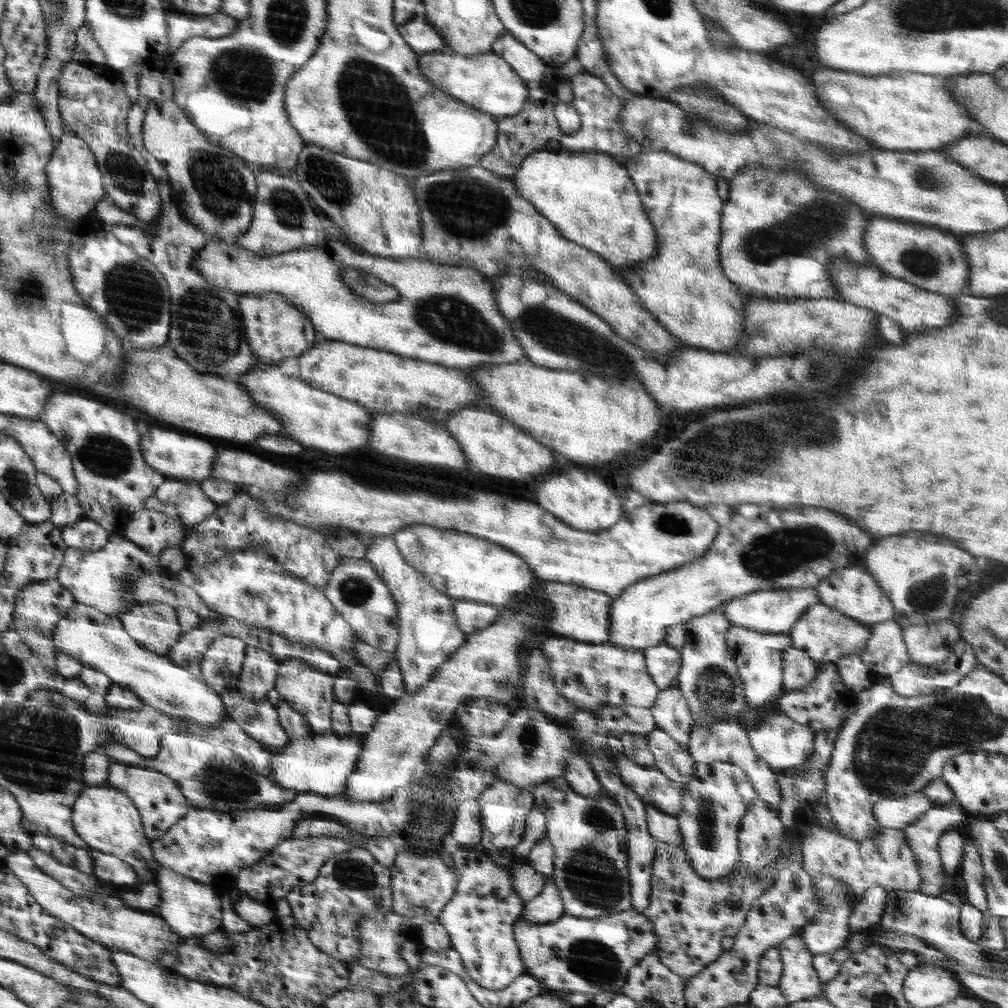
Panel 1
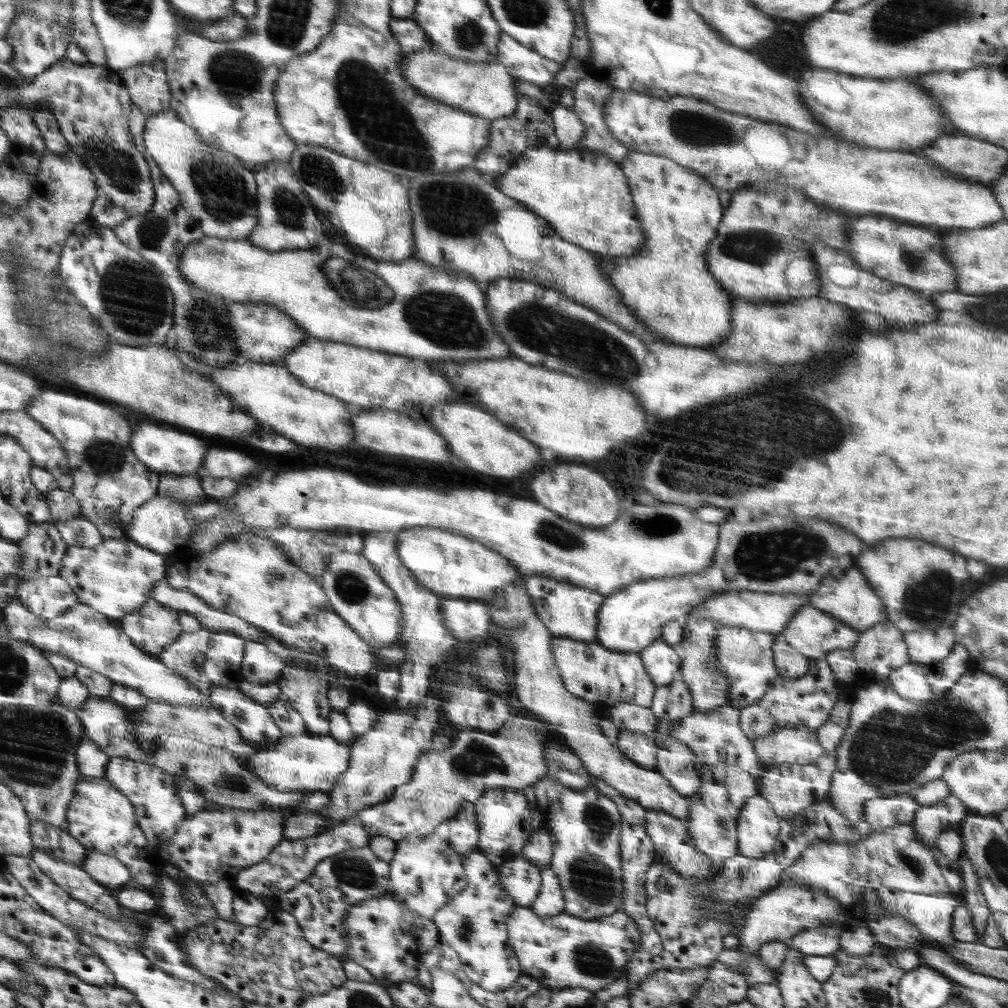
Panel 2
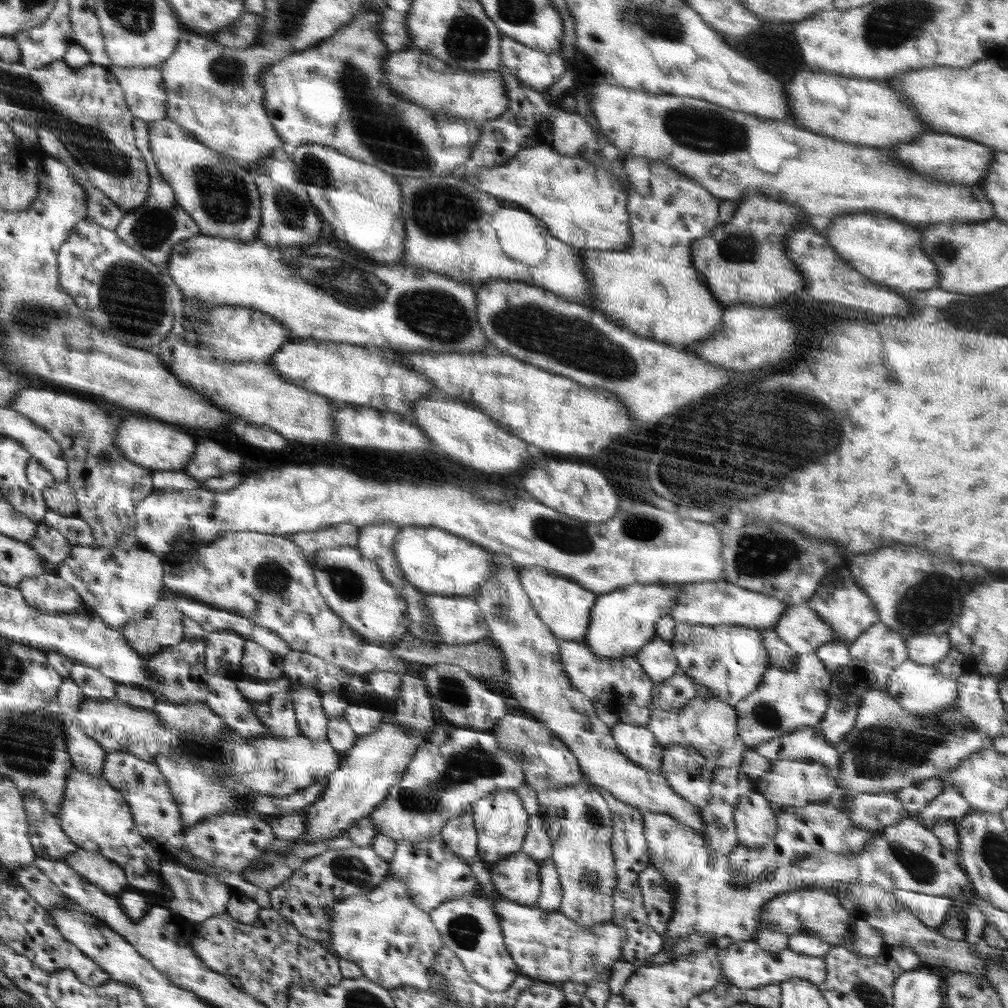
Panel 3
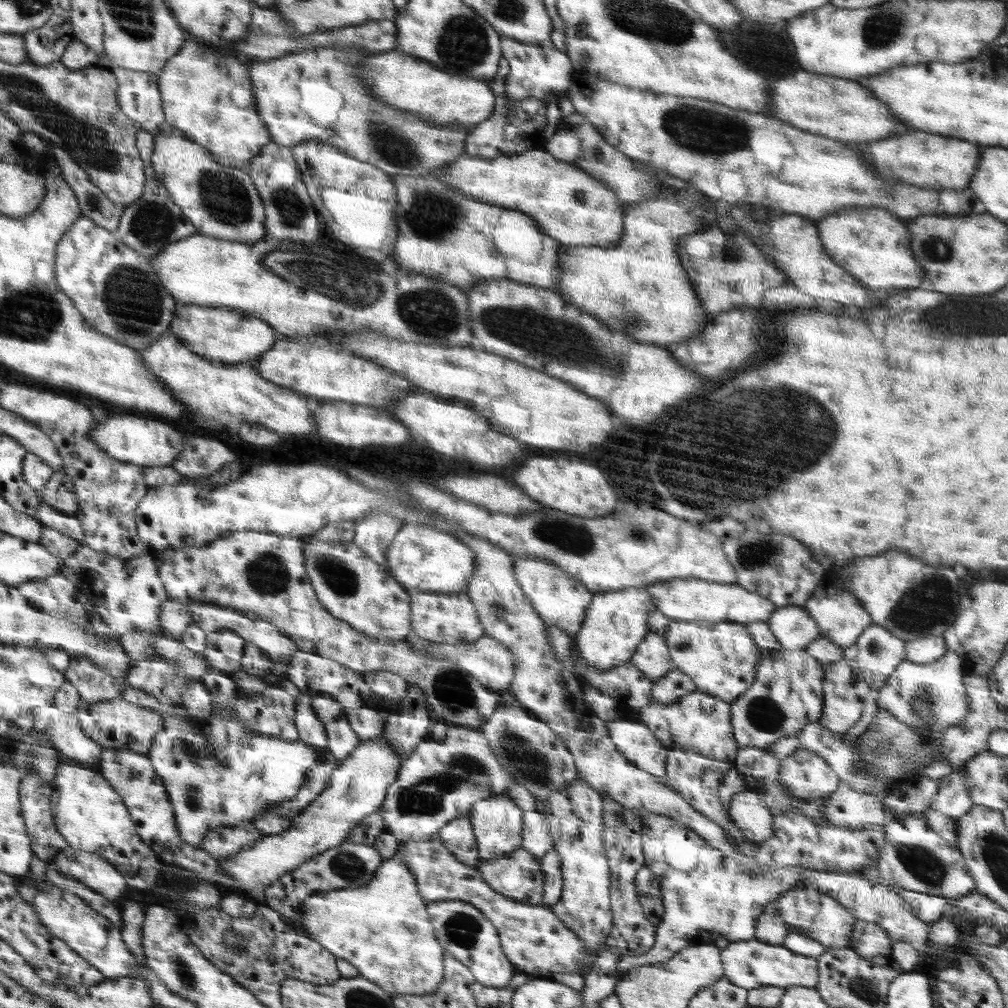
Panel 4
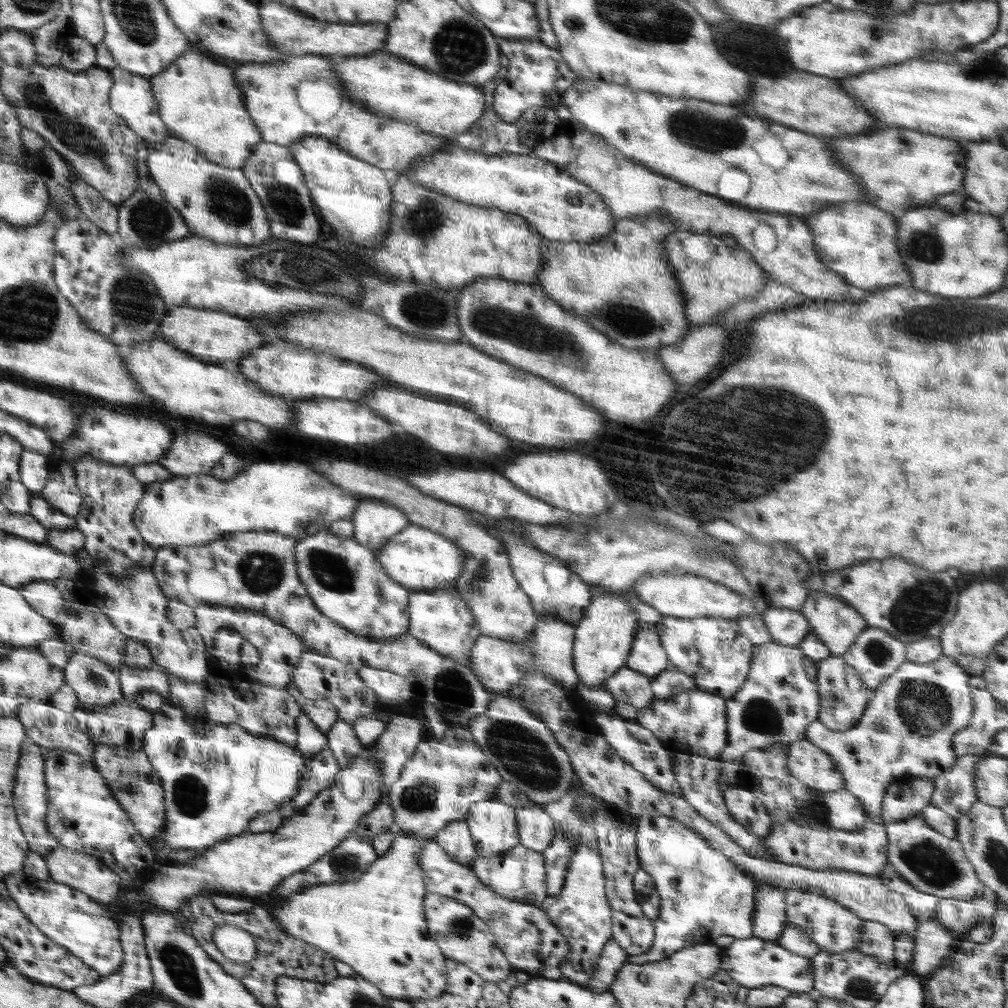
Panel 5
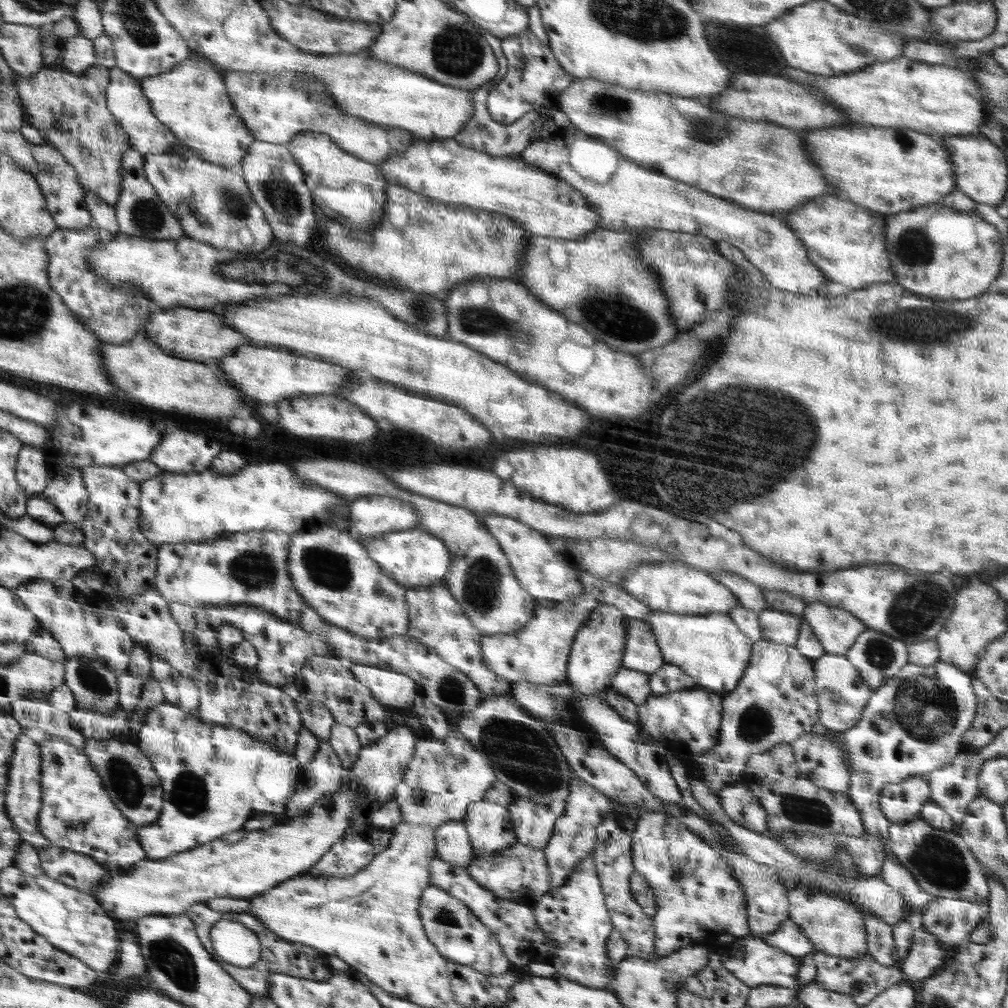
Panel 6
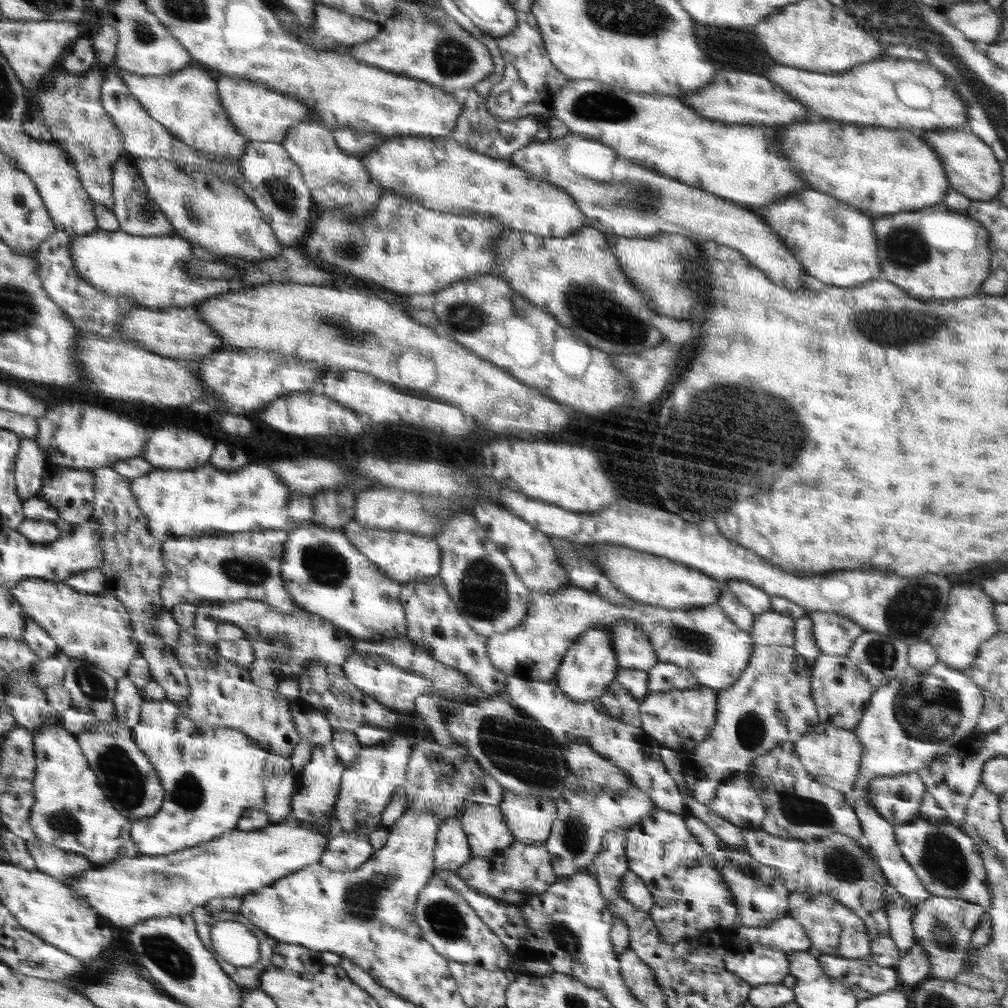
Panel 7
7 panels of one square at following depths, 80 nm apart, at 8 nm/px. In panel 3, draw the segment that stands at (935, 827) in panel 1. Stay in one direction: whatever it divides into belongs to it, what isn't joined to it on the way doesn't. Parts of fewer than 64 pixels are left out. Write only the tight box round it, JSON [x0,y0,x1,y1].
[916,777,972,829]

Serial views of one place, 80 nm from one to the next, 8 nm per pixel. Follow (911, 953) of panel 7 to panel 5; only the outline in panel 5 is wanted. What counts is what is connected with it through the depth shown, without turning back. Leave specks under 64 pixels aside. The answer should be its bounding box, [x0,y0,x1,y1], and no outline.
[907,917,959,977]

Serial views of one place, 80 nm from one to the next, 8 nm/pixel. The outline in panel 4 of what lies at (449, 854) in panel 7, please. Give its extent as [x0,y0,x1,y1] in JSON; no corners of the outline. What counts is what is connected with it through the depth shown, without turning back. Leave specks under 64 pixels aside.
[439,817,479,867]

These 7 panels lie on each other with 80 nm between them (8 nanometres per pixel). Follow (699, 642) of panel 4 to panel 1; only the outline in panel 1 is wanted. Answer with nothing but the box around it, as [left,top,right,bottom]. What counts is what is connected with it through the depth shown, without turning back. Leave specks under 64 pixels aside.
[725,626,793,709]

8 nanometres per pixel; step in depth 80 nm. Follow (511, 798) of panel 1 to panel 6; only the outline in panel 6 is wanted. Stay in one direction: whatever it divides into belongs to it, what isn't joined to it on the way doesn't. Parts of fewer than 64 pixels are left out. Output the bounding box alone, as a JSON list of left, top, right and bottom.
[462,800,518,856]

